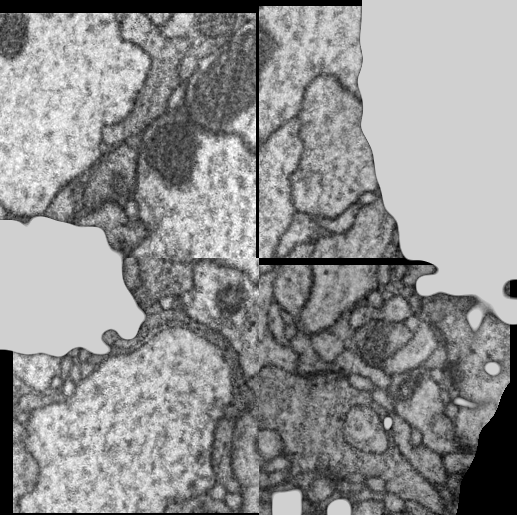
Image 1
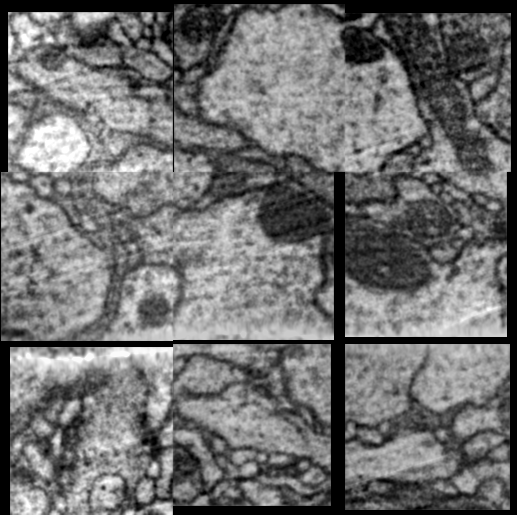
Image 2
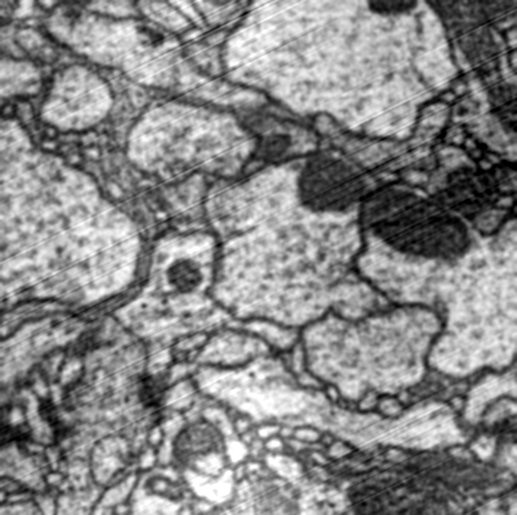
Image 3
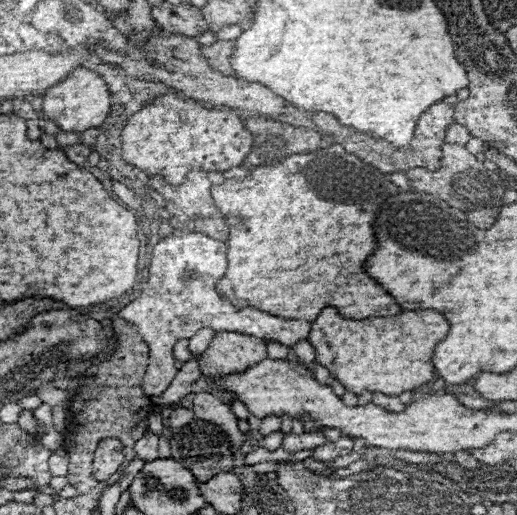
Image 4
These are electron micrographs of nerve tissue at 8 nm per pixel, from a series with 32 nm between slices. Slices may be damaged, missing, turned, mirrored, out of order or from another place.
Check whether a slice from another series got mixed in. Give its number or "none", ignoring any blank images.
none

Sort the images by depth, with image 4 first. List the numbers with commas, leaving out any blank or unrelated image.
4, 2, 3, 1

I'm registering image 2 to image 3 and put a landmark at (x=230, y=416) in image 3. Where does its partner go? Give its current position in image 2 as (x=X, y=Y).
(x=205, y=442)

